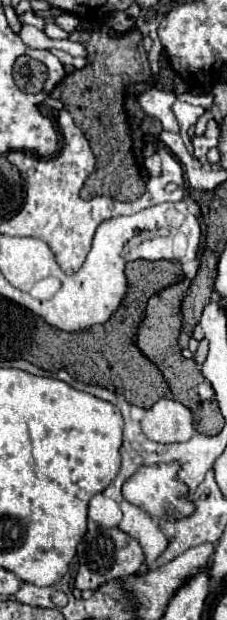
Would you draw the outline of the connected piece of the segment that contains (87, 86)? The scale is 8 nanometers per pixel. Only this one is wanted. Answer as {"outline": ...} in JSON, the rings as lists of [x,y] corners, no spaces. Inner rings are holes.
{"outline":[[[136,29],[118,37],[110,37],[102,31],[72,31],[68,39],[78,41],[86,47],[88,63],[82,69],[66,75],[50,95],[64,103],[74,123],[90,141],[92,153],[100,167],[98,173],[94,171],[88,177],[88,183],[82,187],[82,197],[92,199],[104,195],[123,200],[129,194],[129,200],[135,200],[144,194],[146,188],[140,168],[132,155],[132,139],[128,135],[128,121],[124,113],[124,89],[128,83],[144,83],[150,79],[150,65],[142,47],[142,35]],[[124,131],[128,141],[118,139],[120,135],[124,135]]]}

